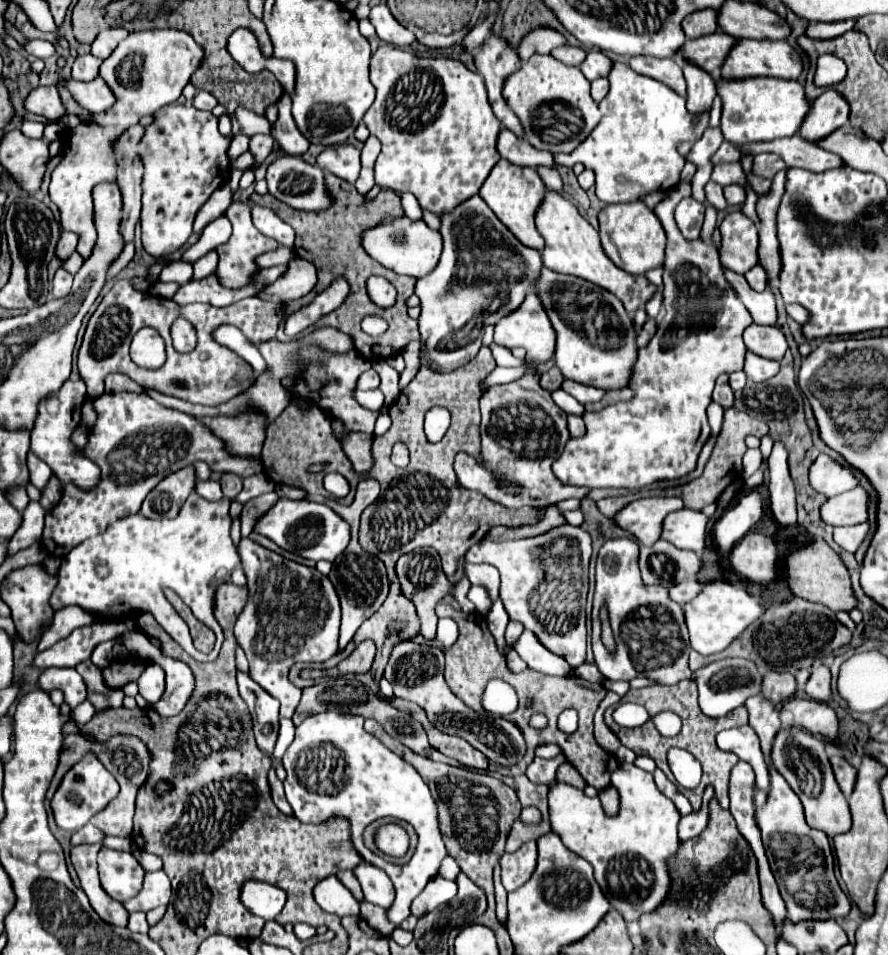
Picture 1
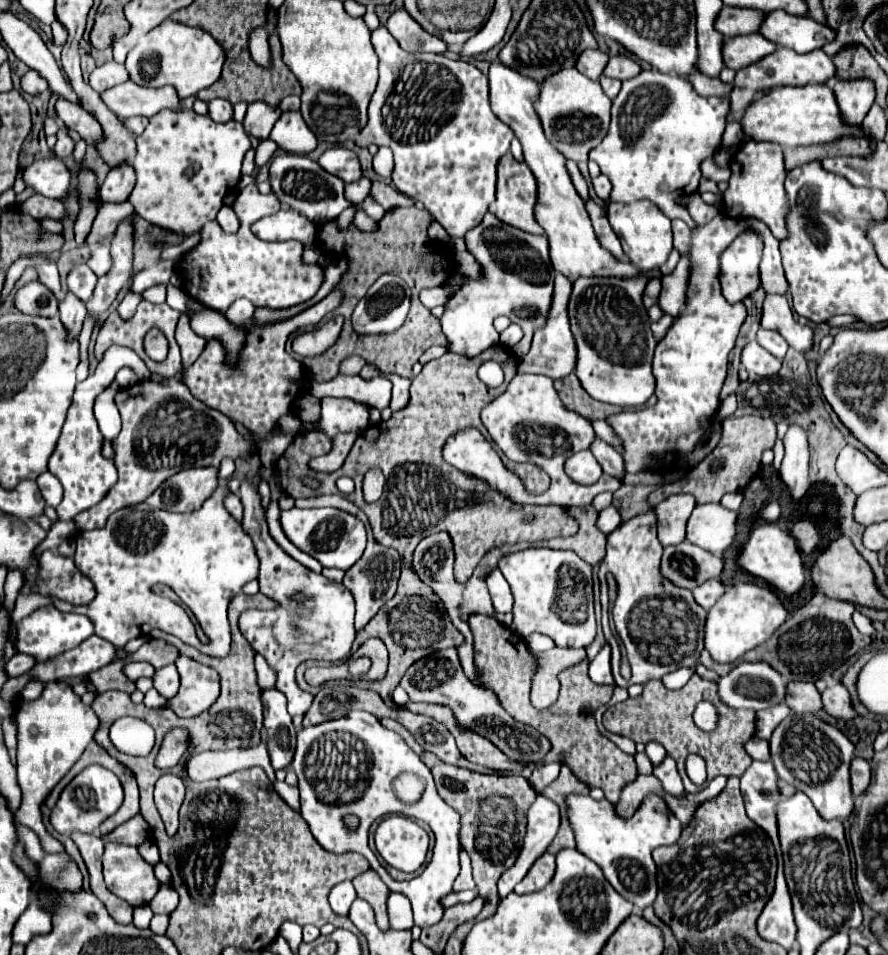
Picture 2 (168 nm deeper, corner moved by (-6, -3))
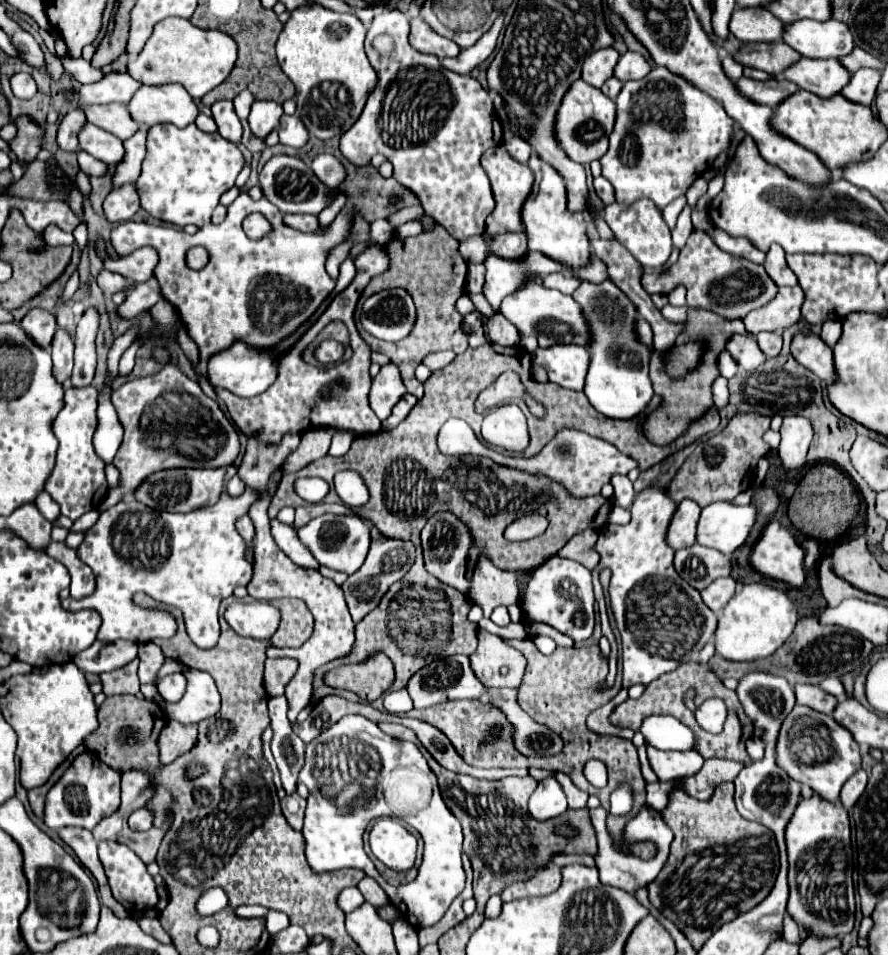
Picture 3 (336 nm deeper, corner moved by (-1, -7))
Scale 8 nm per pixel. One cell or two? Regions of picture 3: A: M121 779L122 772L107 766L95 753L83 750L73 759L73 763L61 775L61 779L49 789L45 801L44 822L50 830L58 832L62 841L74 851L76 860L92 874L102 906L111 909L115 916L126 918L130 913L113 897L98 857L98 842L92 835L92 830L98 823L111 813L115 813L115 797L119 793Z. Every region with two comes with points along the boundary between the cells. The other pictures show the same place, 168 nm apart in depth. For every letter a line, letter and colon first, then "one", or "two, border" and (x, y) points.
A: two, border (91, 830), (67, 825), (57, 831)

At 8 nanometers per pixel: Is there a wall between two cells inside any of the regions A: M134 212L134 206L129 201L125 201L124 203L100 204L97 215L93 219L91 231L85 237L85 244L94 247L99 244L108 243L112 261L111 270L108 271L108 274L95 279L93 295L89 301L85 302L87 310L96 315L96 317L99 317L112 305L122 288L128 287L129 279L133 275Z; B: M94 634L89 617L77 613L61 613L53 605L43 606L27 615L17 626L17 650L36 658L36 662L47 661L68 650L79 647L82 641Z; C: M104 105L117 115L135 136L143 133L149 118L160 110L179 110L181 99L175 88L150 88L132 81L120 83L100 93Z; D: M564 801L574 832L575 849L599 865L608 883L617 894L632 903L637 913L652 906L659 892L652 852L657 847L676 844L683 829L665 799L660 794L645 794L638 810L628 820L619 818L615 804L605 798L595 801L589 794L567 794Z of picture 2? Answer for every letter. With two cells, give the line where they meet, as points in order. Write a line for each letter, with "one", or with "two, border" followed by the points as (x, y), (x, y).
A: two, border (133, 213), (129, 214), (115, 228), (108, 242)
B: one
C: two, border (148, 118), (135, 115), (121, 120)
D: one

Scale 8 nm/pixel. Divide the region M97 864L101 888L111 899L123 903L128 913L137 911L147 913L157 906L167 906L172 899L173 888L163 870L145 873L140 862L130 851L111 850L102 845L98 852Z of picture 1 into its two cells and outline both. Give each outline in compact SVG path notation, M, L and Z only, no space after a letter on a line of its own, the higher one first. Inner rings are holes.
M101 846L97 857L101 888L111 899L125 903L141 893L145 871L130 851Z
M163 870L145 873L141 893L123 903L128 913L149 912L157 906L167 906L172 899L173 888Z

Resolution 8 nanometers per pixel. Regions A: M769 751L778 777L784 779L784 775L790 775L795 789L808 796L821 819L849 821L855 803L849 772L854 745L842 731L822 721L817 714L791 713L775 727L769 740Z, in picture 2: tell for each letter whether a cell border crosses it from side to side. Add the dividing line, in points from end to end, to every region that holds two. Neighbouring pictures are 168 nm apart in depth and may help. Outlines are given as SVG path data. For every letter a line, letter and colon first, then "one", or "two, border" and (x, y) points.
A: one

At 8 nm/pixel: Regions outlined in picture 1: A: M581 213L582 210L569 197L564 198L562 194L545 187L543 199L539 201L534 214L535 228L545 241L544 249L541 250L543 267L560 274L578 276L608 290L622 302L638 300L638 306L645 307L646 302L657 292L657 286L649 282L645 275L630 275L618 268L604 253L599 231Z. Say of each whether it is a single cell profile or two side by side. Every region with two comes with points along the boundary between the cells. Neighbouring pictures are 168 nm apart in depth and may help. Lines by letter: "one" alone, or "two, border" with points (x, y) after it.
A: one

